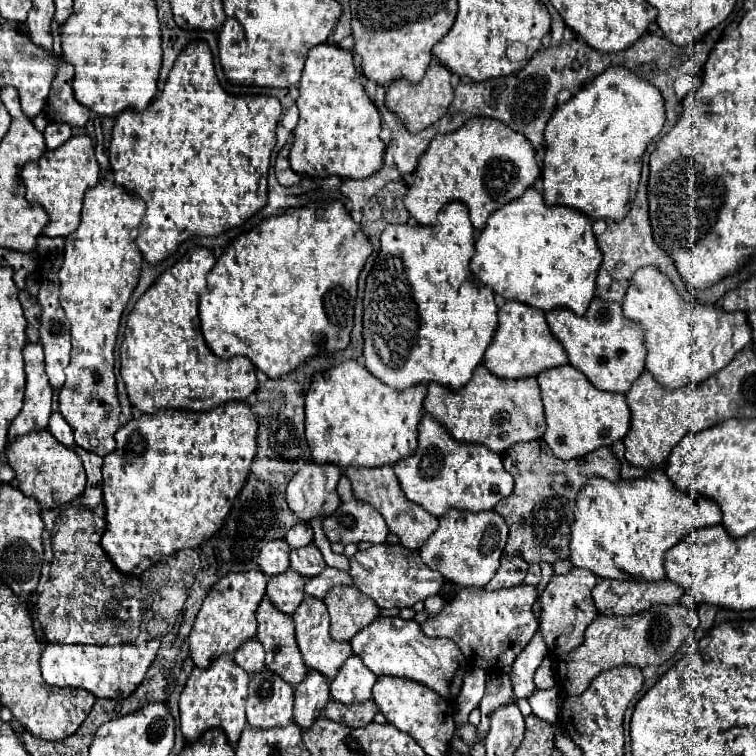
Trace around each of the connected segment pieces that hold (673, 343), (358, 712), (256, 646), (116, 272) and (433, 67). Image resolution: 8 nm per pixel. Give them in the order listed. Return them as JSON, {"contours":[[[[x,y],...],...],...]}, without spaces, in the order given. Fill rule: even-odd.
{"contours":[[[[653,265],[633,275],[623,299],[623,313],[645,327],[647,369],[669,389],[705,381],[751,343],[751,329],[743,311],[729,313],[709,303],[687,303],[673,289],[673,281]]],[[[373,699],[365,701],[365,703],[357,703],[357,705],[345,705],[339,701],[329,701],[323,715],[327,719],[345,723],[349,727],[363,727],[367,723],[373,721],[373,715],[377,713],[377,705]]],[[[255,637],[245,641],[235,653],[233,653],[233,661],[243,667],[247,673],[257,673],[265,667],[265,651],[261,641],[257,641]]],[[[105,171],[101,181],[85,193],[83,199],[83,213],[81,213],[81,223],[75,233],[71,233],[65,239],[65,249],[63,249],[63,265],[59,269],[59,281],[61,281],[61,307],[65,309],[65,315],[71,323],[71,363],[65,369],[65,385],[59,393],[59,411],[65,417],[65,421],[71,425],[75,433],[75,443],[83,447],[85,451],[97,453],[105,457],[115,449],[115,431],[121,427],[119,415],[121,407],[117,401],[117,391],[115,391],[115,373],[113,373],[113,349],[115,349],[115,339],[119,331],[119,321],[121,313],[139,281],[141,273],[141,263],[143,255],[135,245],[135,233],[141,225],[145,213],[145,201],[137,197],[135,193],[117,187],[113,171]]],[[[435,61],[435,63],[429,65],[425,77],[417,85],[411,85],[405,79],[397,79],[387,87],[387,95],[385,95],[387,107],[391,111],[395,111],[403,119],[405,127],[409,129],[409,133],[419,133],[419,131],[423,131],[425,127],[433,125],[435,121],[439,121],[445,115],[449,103],[453,101],[451,75],[453,73],[449,73],[449,69],[445,69],[445,65]]]]}

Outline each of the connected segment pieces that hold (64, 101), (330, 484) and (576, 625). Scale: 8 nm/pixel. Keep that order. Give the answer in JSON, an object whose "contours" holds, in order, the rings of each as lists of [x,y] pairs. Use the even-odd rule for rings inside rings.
{"contours":[[[[61,61],[61,67],[49,91],[47,117],[51,121],[65,121],[71,127],[85,127],[85,123],[89,121],[89,109],[73,97],[71,81],[73,81],[73,67]]],[[[303,463],[303,467],[291,477],[287,485],[287,503],[291,511],[301,521],[333,513],[341,505],[335,491],[339,477],[341,469],[333,463]]],[[[571,567],[565,575],[553,575],[547,583],[547,587],[541,591],[539,603],[541,603],[541,615],[539,615],[539,629],[543,633],[543,639],[547,643],[547,649],[551,655],[567,653],[581,645],[585,639],[585,629],[591,625],[591,621],[597,617],[595,603],[591,599],[591,589],[595,587],[597,577],[581,567]]]]}

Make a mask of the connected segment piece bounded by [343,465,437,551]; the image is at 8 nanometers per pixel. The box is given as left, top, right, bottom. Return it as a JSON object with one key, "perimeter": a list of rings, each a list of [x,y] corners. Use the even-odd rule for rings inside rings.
{"perimeter":[[[385,465],[383,467],[347,467],[343,473],[351,481],[355,499],[373,505],[383,515],[389,531],[401,539],[403,547],[417,551],[429,539],[429,535],[437,529],[437,517],[433,517],[429,511],[421,509],[419,505],[413,505],[405,497],[405,493],[401,491],[401,485],[393,473],[393,465],[387,465],[387,467]]]}

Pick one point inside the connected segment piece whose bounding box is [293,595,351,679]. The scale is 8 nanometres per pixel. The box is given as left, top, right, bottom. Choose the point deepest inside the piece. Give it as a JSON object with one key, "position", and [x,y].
{"position":[320,652]}

